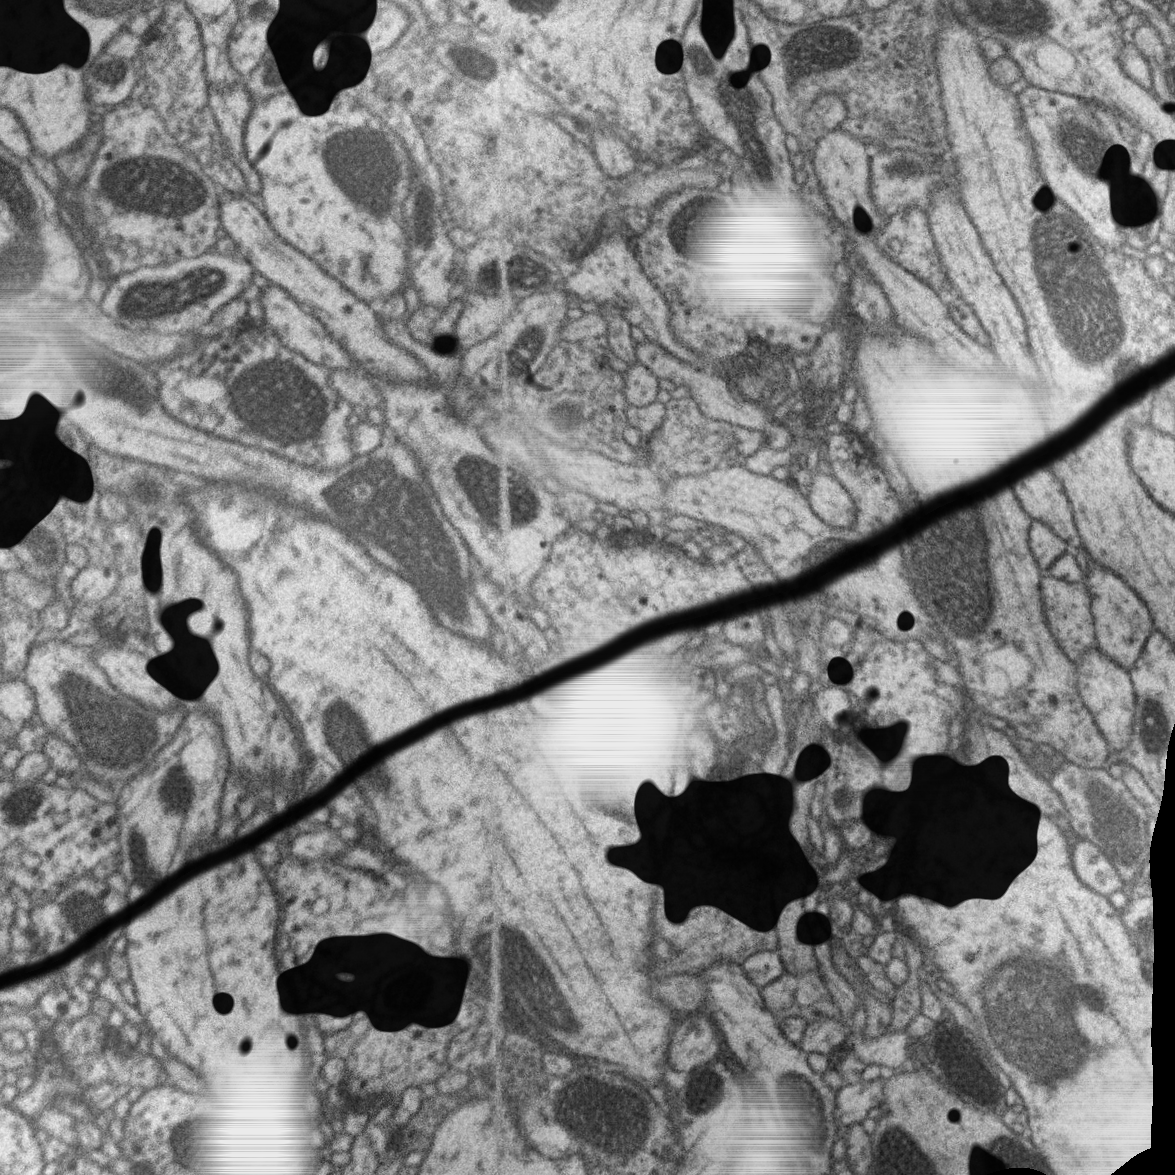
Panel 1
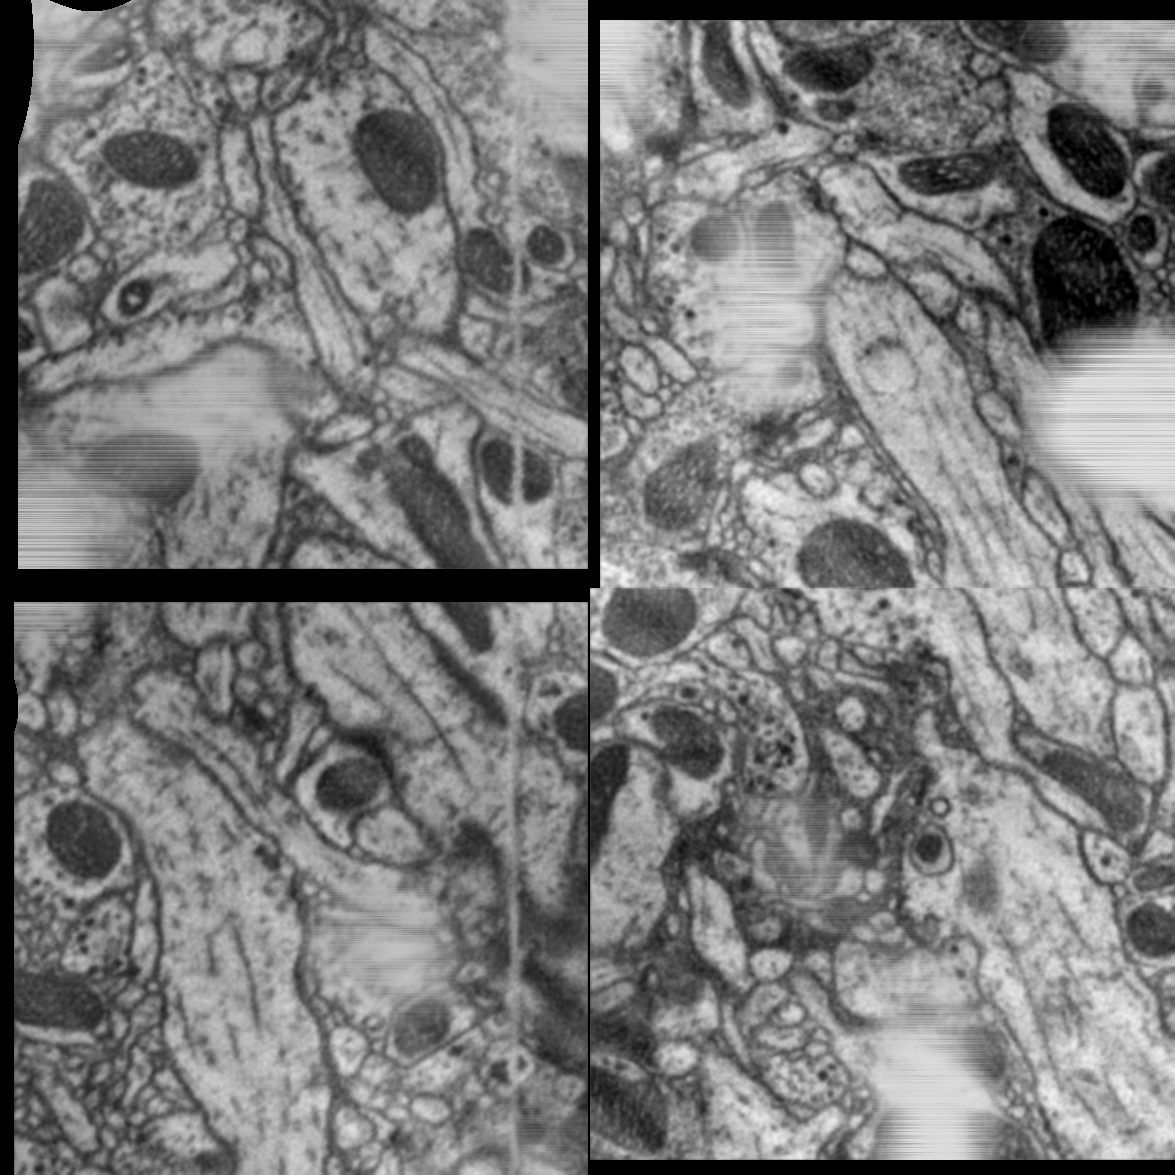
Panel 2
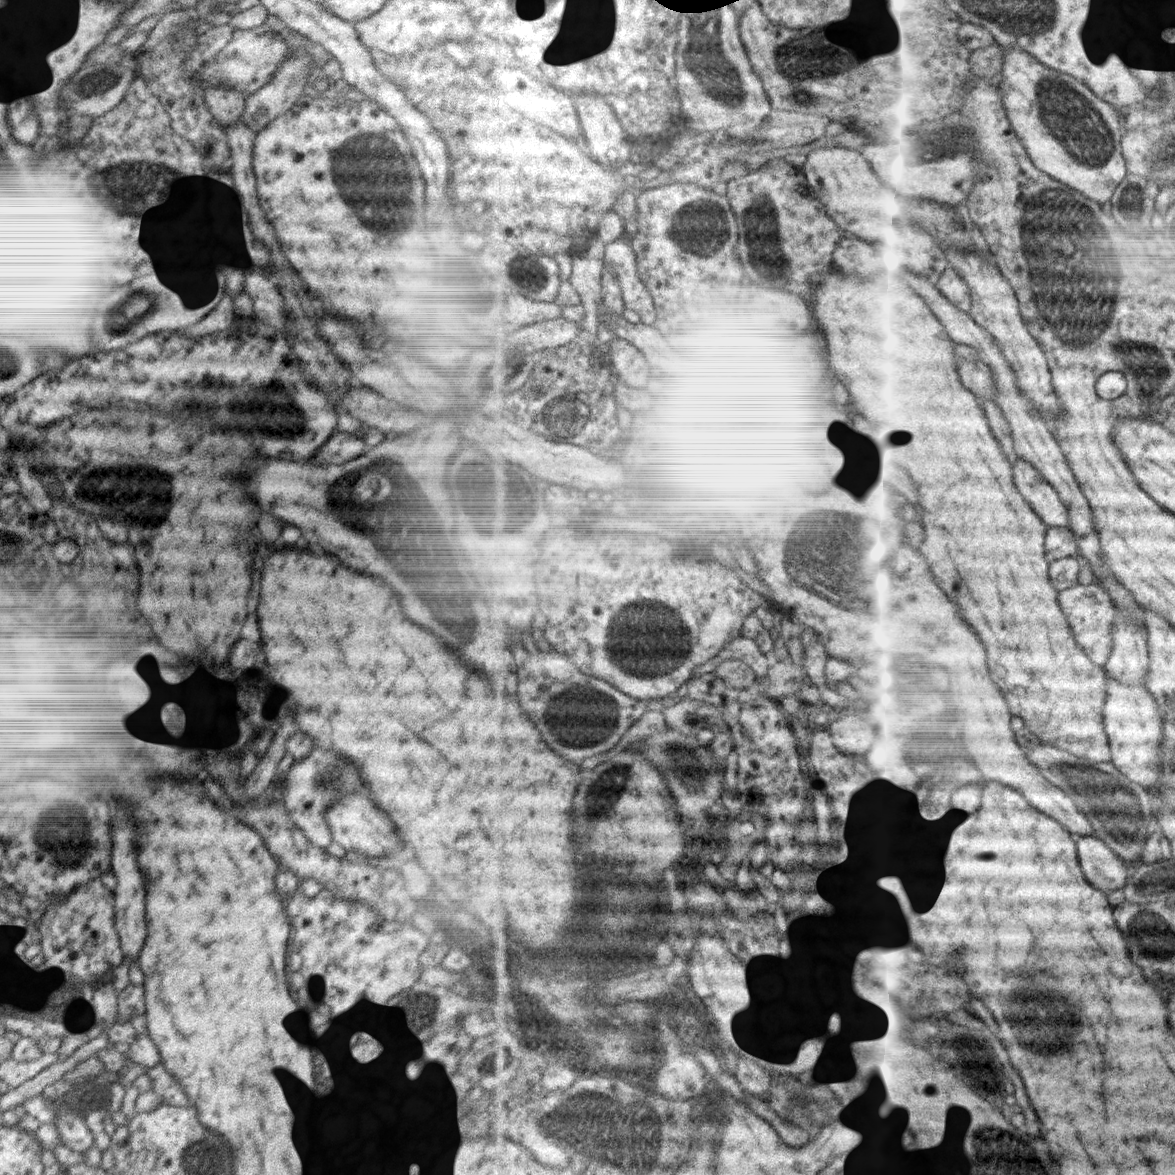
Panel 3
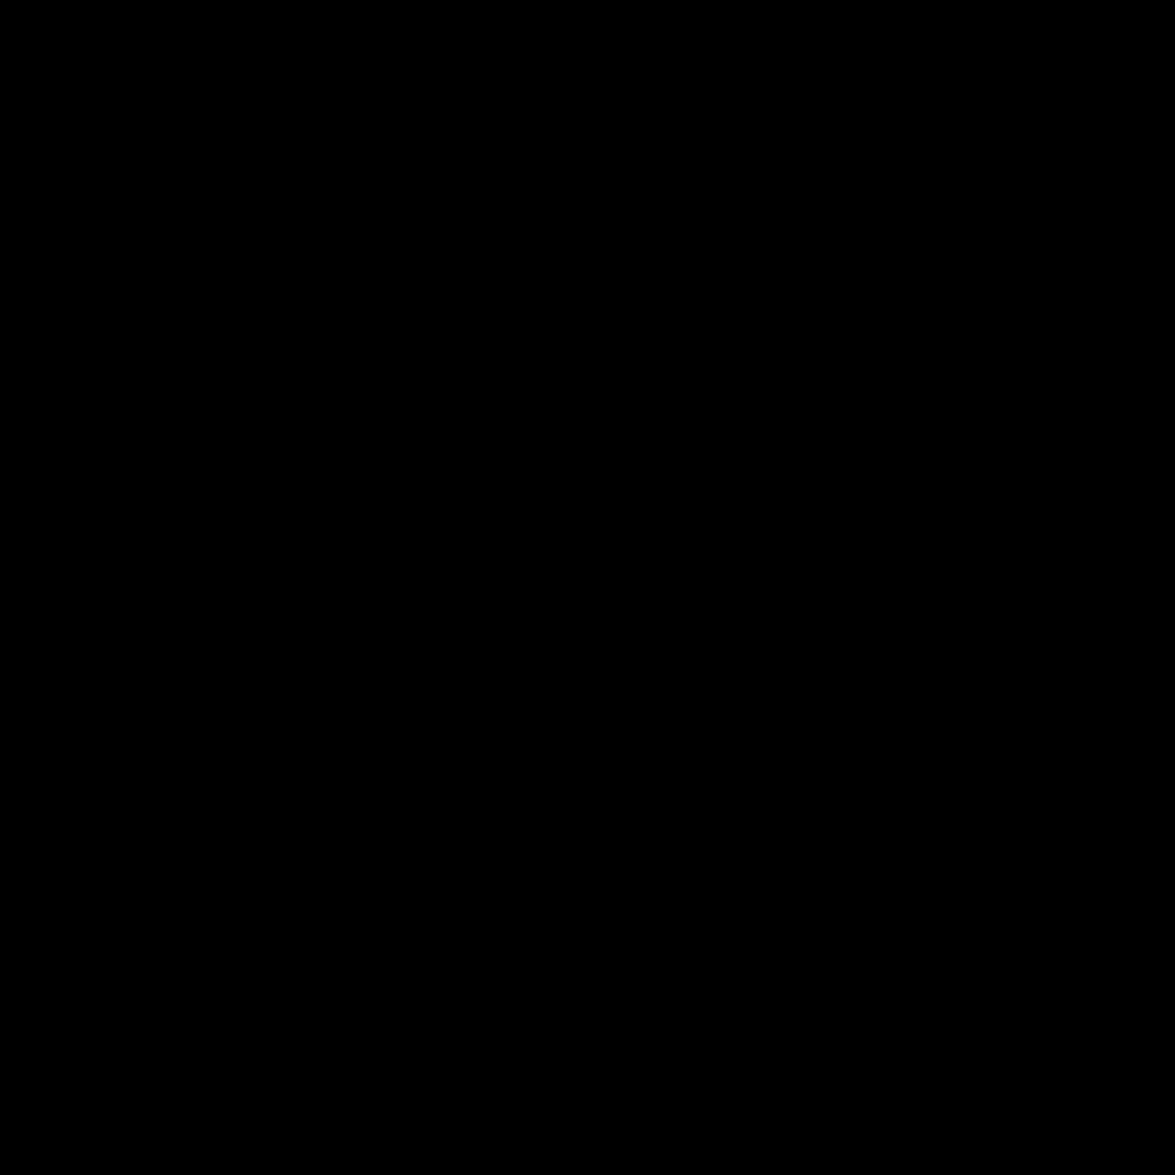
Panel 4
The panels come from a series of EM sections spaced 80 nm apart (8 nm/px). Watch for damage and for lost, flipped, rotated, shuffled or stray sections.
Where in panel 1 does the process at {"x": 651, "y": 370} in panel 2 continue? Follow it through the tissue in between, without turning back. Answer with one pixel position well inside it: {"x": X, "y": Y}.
{"x": 641, "y": 384}

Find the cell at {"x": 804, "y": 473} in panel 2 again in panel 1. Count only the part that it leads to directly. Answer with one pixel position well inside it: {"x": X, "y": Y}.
{"x": 829, "y": 498}

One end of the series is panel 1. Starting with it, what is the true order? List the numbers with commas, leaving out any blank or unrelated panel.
1, 3, 2

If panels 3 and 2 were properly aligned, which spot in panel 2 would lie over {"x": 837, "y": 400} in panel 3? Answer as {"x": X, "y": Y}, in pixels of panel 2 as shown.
{"x": 848, "y": 410}

